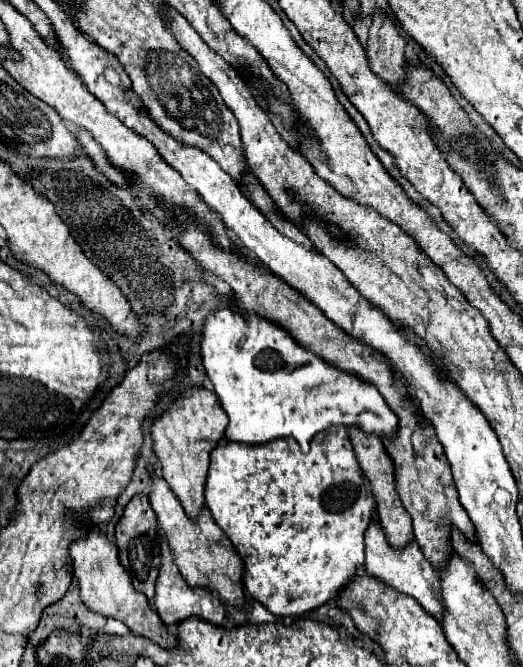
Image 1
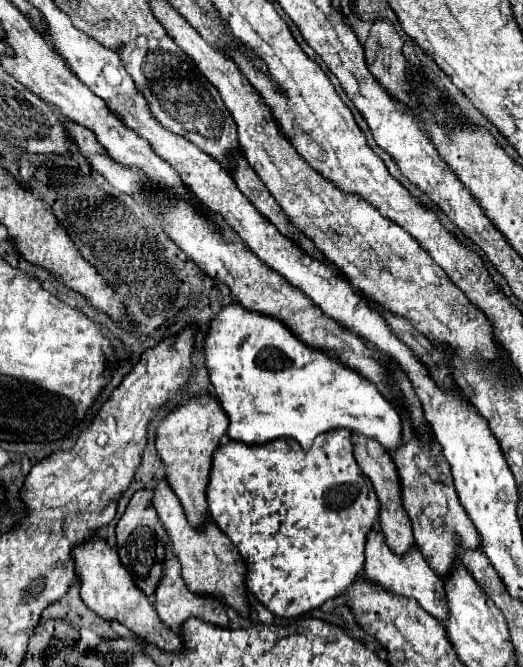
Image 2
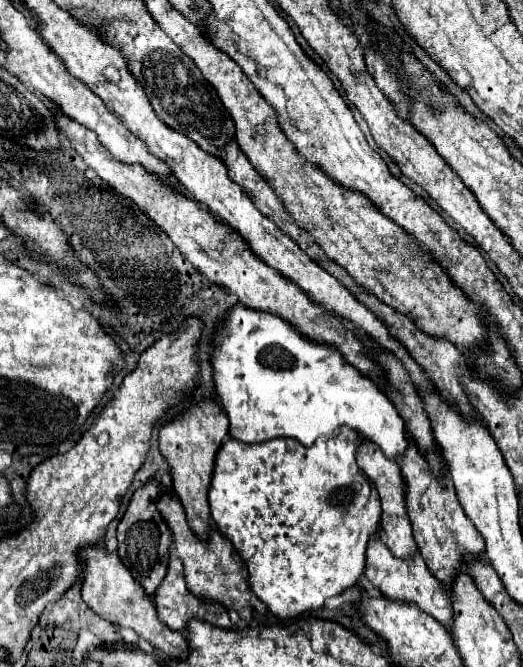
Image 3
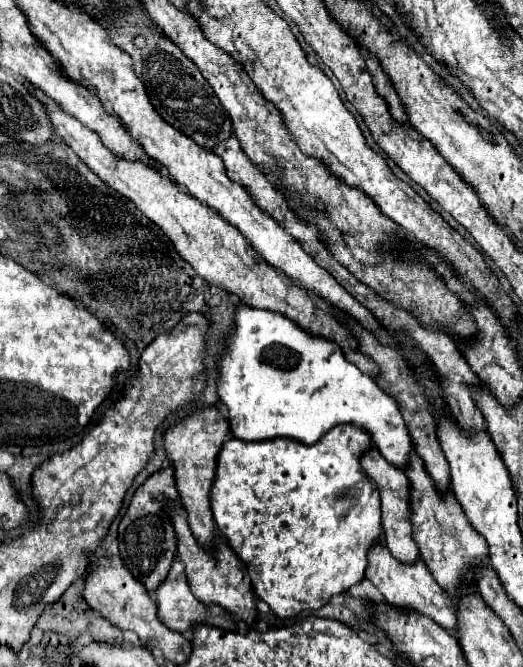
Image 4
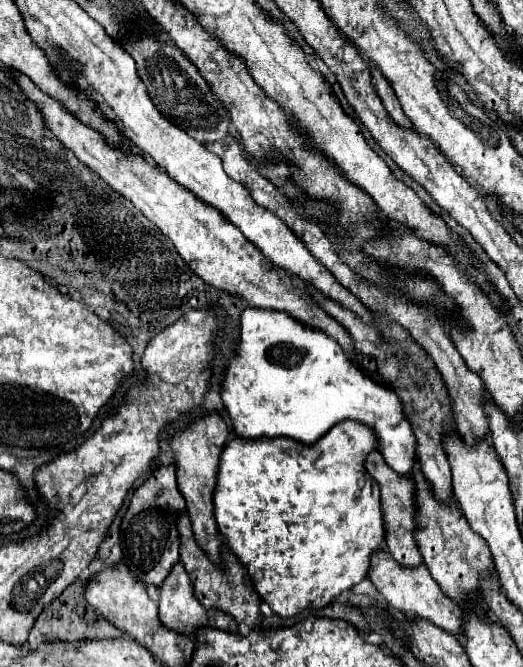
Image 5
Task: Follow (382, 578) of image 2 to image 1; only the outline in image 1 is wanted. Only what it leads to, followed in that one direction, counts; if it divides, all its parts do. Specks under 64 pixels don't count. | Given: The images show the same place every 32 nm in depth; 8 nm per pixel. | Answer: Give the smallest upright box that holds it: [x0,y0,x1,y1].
[364,522,444,616]

